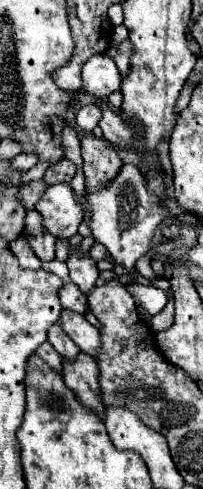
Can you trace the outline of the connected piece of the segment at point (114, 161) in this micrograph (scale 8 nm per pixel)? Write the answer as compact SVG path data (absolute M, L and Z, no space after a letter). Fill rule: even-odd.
M92 133L82 137L82 159L84 159L84 177L86 177L86 191L98 191L108 187L112 179L122 169L122 159L118 157L112 143L106 139L98 139Z

